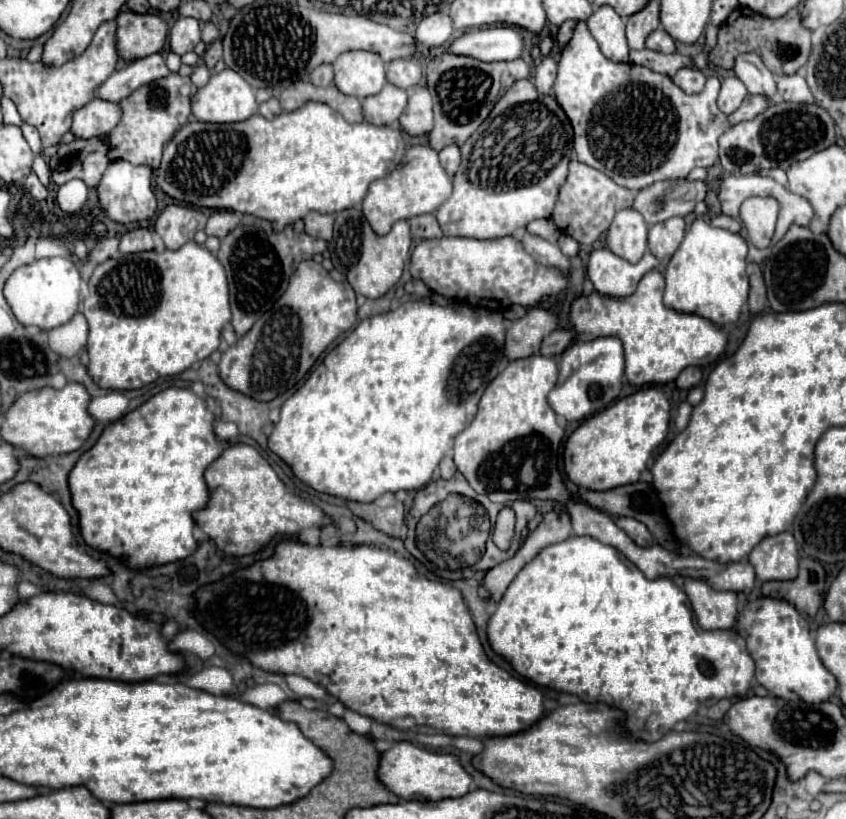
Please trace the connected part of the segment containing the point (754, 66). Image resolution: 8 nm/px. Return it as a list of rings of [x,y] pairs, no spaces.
[[[739,54],[735,58],[735,76],[747,86],[753,96],[765,96],[775,100],[775,74],[771,74],[757,54]]]

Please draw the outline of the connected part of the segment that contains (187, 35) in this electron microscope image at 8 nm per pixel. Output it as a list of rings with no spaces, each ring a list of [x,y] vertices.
[[[179,18],[169,30],[171,52],[179,56],[183,56],[185,52],[191,52],[199,42],[201,42],[201,30],[195,18]]]

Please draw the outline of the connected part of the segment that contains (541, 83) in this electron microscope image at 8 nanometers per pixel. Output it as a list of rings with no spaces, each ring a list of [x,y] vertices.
[[[547,56],[547,58],[543,58],[543,62],[535,68],[533,84],[535,84],[535,88],[537,88],[541,94],[549,94],[551,88],[553,88],[555,76],[557,76],[557,62],[555,62],[555,58]]]

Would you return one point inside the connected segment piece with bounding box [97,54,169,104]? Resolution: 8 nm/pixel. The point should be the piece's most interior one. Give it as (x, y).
(121, 84)

